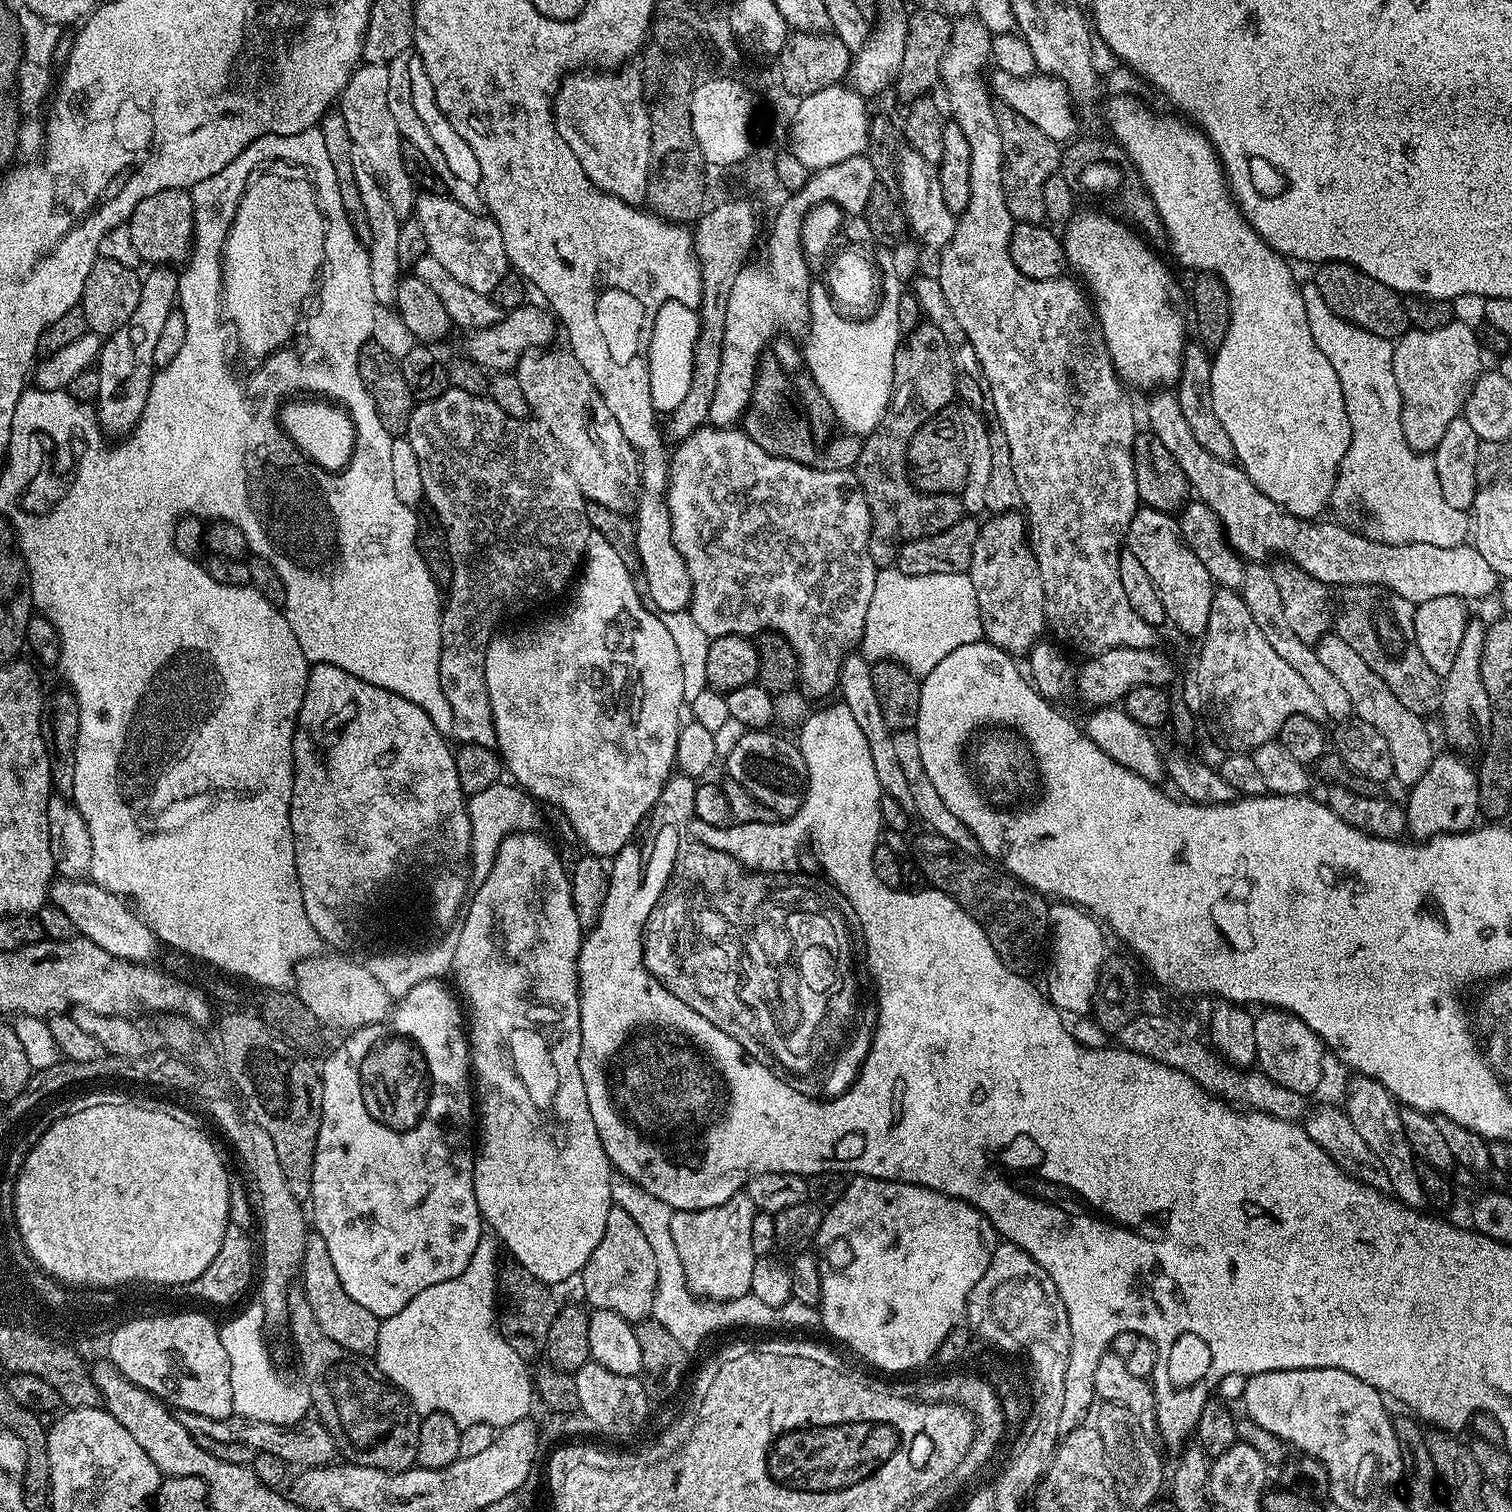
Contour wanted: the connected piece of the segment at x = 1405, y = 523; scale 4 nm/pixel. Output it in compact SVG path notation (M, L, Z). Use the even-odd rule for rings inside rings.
M1314 282L1301 283L1300 293L1306 306L1306 322L1310 322L1310 334L1314 334L1318 350L1330 358L1330 366L1334 366L1334 374L1338 374L1338 382L1342 382L1342 394L1352 431L1350 446L1342 458L1336 485L1332 488L1331 515L1339 523L1347 524L1353 530L1362 529L1365 536L1380 540L1383 544L1429 544L1453 548L1465 543L1470 536L1469 513L1454 510L1454 506L1446 502L1438 482L1435 459L1413 450L1402 434L1402 398L1398 382L1394 382L1393 341L1370 334L1370 330L1362 330L1357 324L1351 324L1349 320L1334 314L1334 310L1326 306Z

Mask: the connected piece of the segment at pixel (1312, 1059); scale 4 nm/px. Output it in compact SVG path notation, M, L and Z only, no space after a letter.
M1268 1008L1254 1019L1254 1042L1256 1043L1256 1064L1266 1067L1266 1075L1278 1086L1284 1086L1301 1094L1309 1094L1320 1084L1324 1076L1323 1042L1293 1012L1282 1008Z

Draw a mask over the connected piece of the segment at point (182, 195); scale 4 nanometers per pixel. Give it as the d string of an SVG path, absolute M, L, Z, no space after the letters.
M171 188L158 190L158 194L150 194L150 198L142 198L142 202L134 206L134 214L128 219L127 225L131 241L145 265L160 266L165 262L183 265L189 259L196 235L191 191Z

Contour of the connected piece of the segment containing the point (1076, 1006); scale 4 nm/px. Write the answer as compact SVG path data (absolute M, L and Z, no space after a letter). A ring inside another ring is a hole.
M1056 902L1053 903L1051 907L1049 907L1048 923L1050 925L1050 956L1052 952L1052 961L1050 961L1048 964L1048 988L1046 987L1046 995L1048 999L1051 1000L1052 1005L1060 1009L1061 1013L1069 1014L1068 1012L1073 1012L1073 1014L1076 1016L1082 1015L1083 1012L1085 1012L1085 1014L1091 1013L1092 999L1094 998L1094 994L1096 993L1096 982L1100 978L1100 968L1104 964L1104 958L1106 955L1106 949L1104 949L1105 929L1101 927L1095 916L1085 912L1083 908L1074 904L1069 904L1067 902Z

